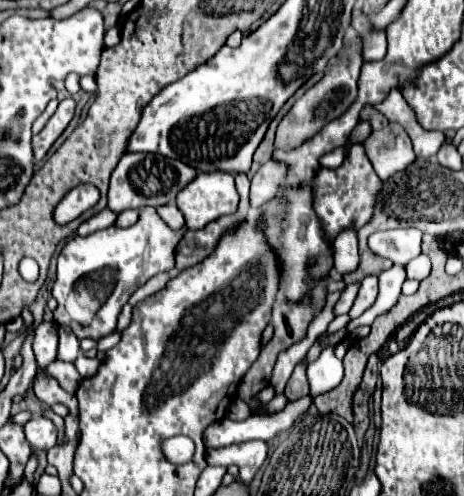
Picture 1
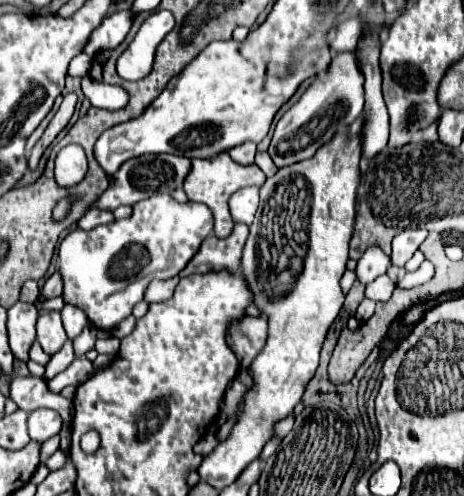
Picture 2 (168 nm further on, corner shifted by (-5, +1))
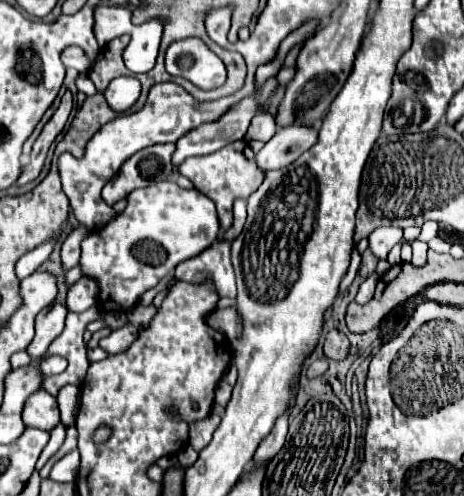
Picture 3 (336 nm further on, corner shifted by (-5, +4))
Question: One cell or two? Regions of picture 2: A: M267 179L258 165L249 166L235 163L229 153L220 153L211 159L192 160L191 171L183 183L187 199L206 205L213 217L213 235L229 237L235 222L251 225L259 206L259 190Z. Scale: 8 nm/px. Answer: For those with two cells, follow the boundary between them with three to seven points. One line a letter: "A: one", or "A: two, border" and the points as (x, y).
A: two, border (260, 186), (248, 185), (242, 187), (229, 197), (229, 213), (234, 222)

